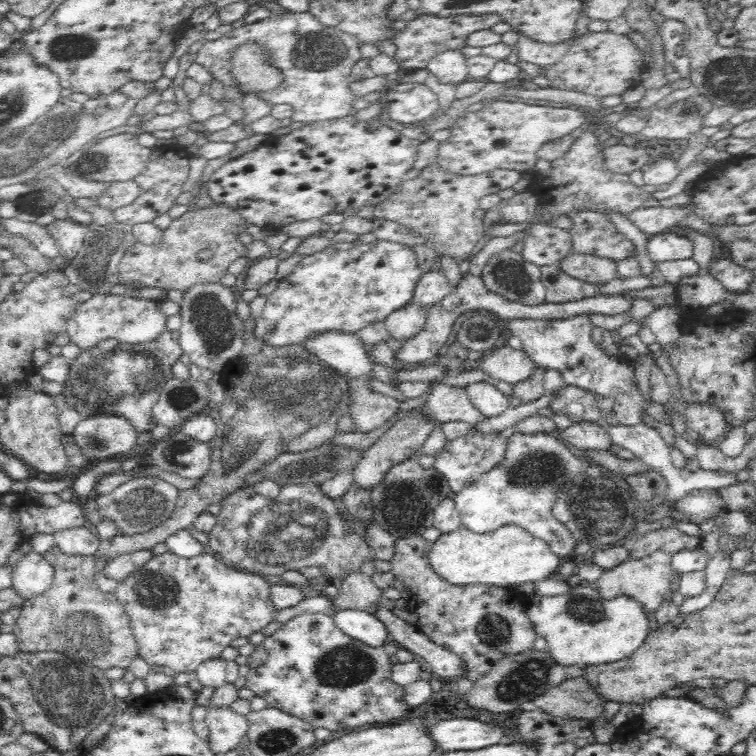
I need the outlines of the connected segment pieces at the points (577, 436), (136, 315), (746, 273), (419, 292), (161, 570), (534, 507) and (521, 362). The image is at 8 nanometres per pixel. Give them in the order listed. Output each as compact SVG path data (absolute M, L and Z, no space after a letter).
M580 421L558 430L558 434L566 443L577 449L608 451L612 446L612 437L602 423Z
M96 294L85 302L77 303L64 331L82 351L108 337L116 339L123 346L150 342L166 331L167 317L161 308L156 307L157 303L152 299Z
M715 255L710 261L712 274L729 292L741 294L748 292L755 277L753 271L736 264L730 258Z
M428 271L420 277L419 284L416 284L412 303L420 305L425 311L440 302L445 296L451 294L452 288L448 283L448 278L442 271Z
M166 553L154 556L139 569L130 572L119 582L113 598L121 604L128 616L138 657L142 657L149 665L168 666L176 673L194 672L204 661L218 658L234 638L248 638L274 622L273 616L278 609L270 598L270 582L268 577L235 570L208 553L192 559Z
M548 432L514 433L506 439L505 455L495 468L456 494L454 500L461 525L475 534L487 534L514 524L547 543L558 557L573 555L577 542L564 524L556 520L552 510L562 482L573 482L574 478L596 479L602 476L602 466L578 458L570 446L566 448Z
M504 345L492 349L492 353L482 361L480 369L492 378L514 385L526 380L537 367L523 349L512 349Z

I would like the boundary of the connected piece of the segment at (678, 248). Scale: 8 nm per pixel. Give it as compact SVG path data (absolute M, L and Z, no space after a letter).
M674 233L651 235L646 244L649 258L655 264L671 260L684 260L692 256L692 241Z

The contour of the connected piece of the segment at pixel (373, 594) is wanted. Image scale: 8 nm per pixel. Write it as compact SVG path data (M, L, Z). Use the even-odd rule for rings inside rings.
M352 571L339 583L338 595L331 599L339 611L362 610L374 616L380 608L379 600L382 589L378 588L371 578L362 571Z

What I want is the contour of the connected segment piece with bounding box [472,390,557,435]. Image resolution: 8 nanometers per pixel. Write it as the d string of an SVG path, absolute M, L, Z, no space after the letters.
M555 392L540 396L538 400L529 403L522 403L519 407L508 407L502 414L492 418L485 418L477 422L472 428L483 435L504 432L515 425L518 421L529 416L536 415L540 408L549 407L549 402L555 397Z

